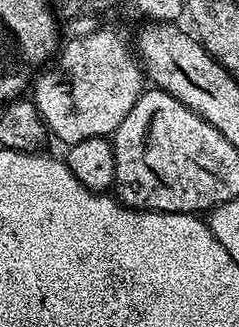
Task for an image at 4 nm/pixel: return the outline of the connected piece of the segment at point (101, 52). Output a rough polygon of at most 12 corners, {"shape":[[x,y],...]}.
{"shape":[[118,29],[59,48],[32,100],[69,147],[109,138],[144,70]]}

